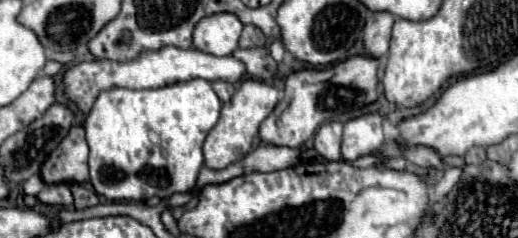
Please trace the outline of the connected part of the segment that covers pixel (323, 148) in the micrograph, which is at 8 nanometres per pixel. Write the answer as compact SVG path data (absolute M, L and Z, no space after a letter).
M331 121L321 125L321 129L315 135L315 151L325 157L327 161L339 161L341 159L341 133L343 123Z

